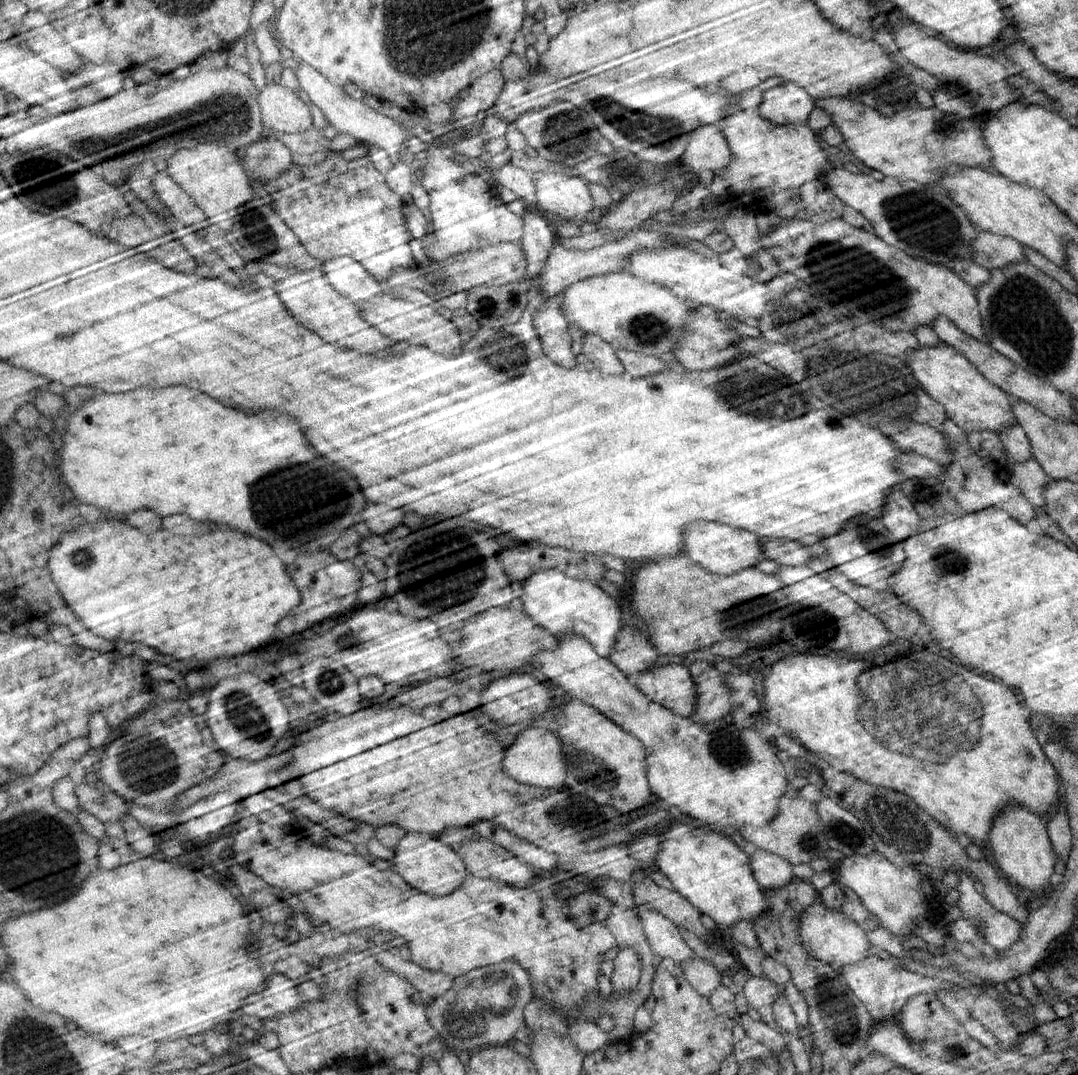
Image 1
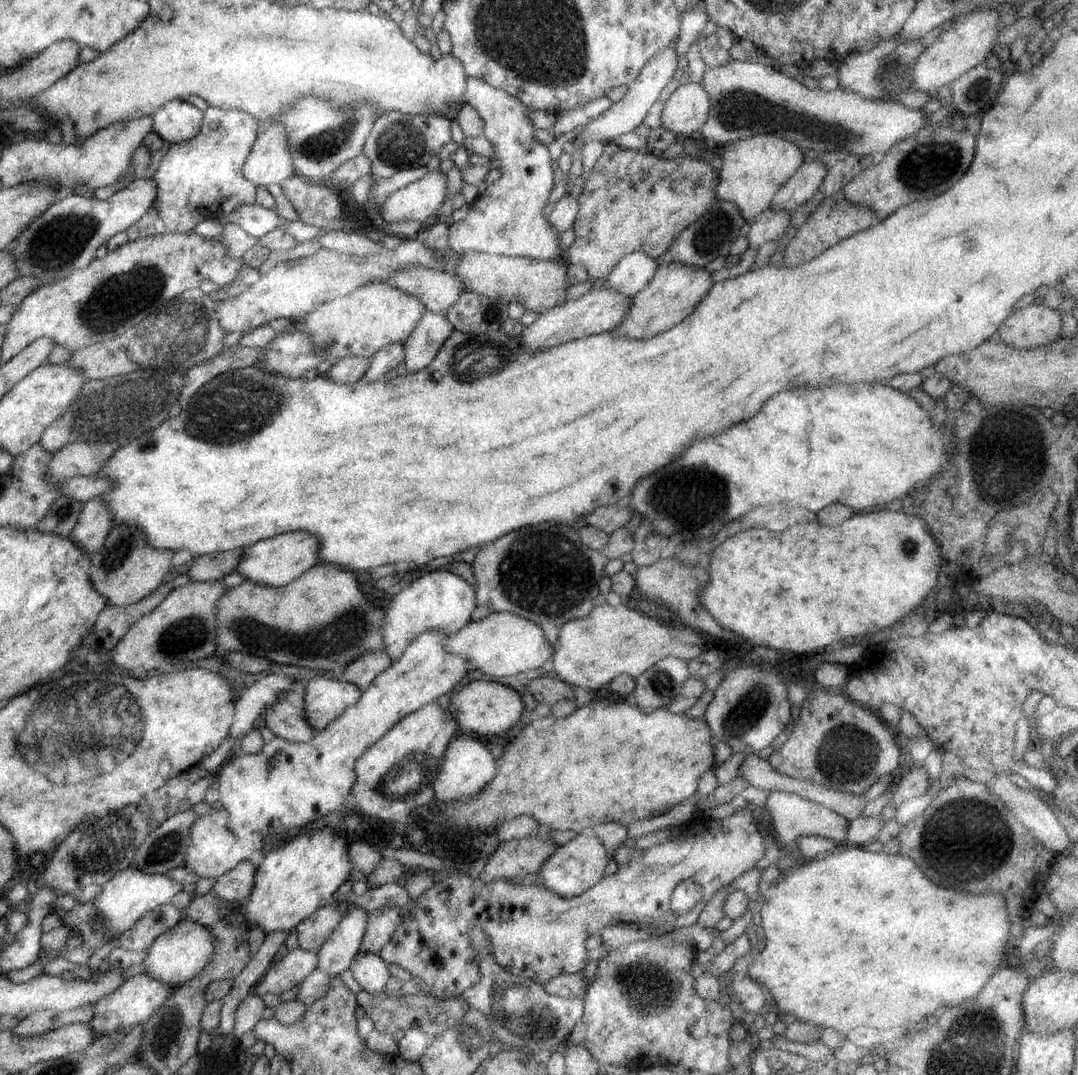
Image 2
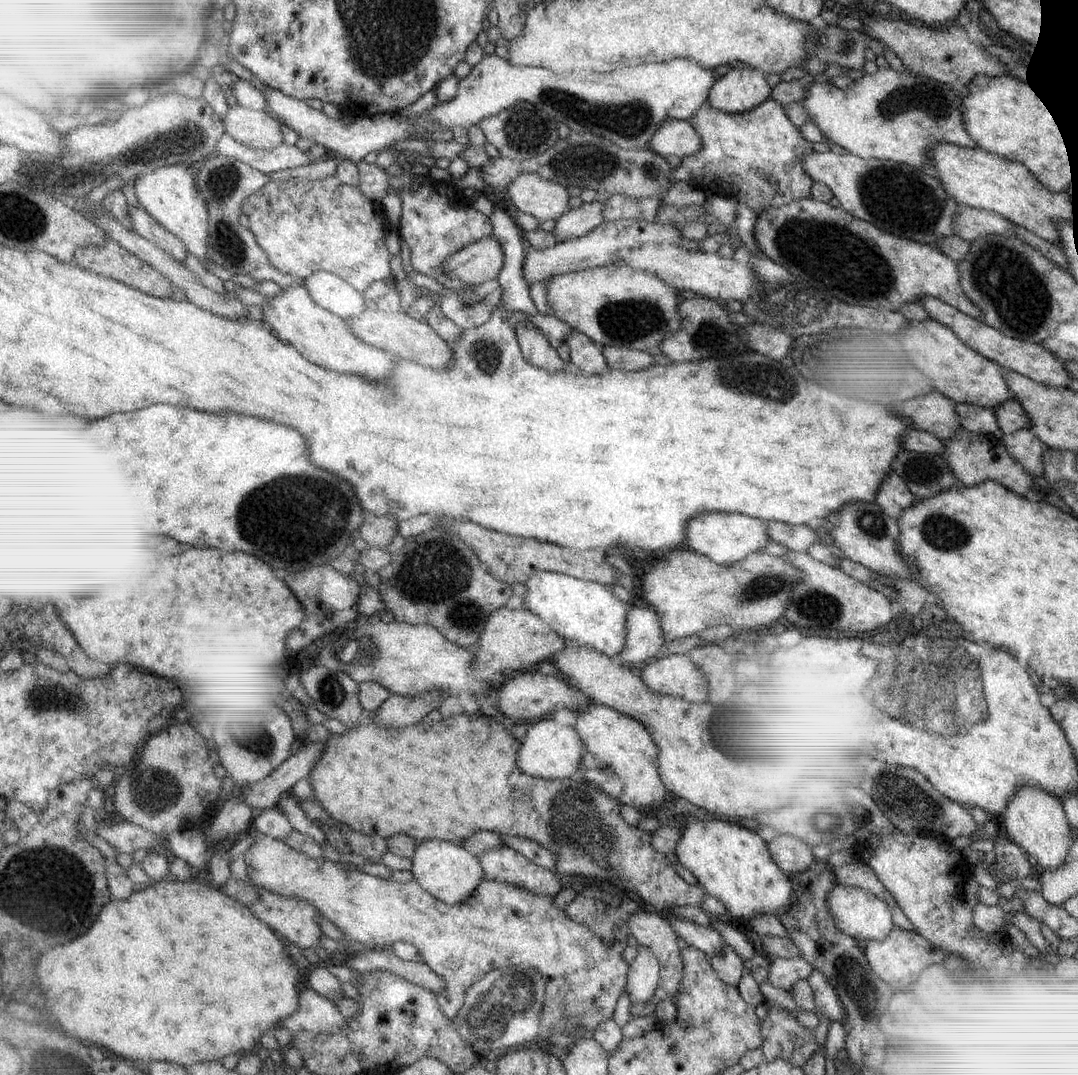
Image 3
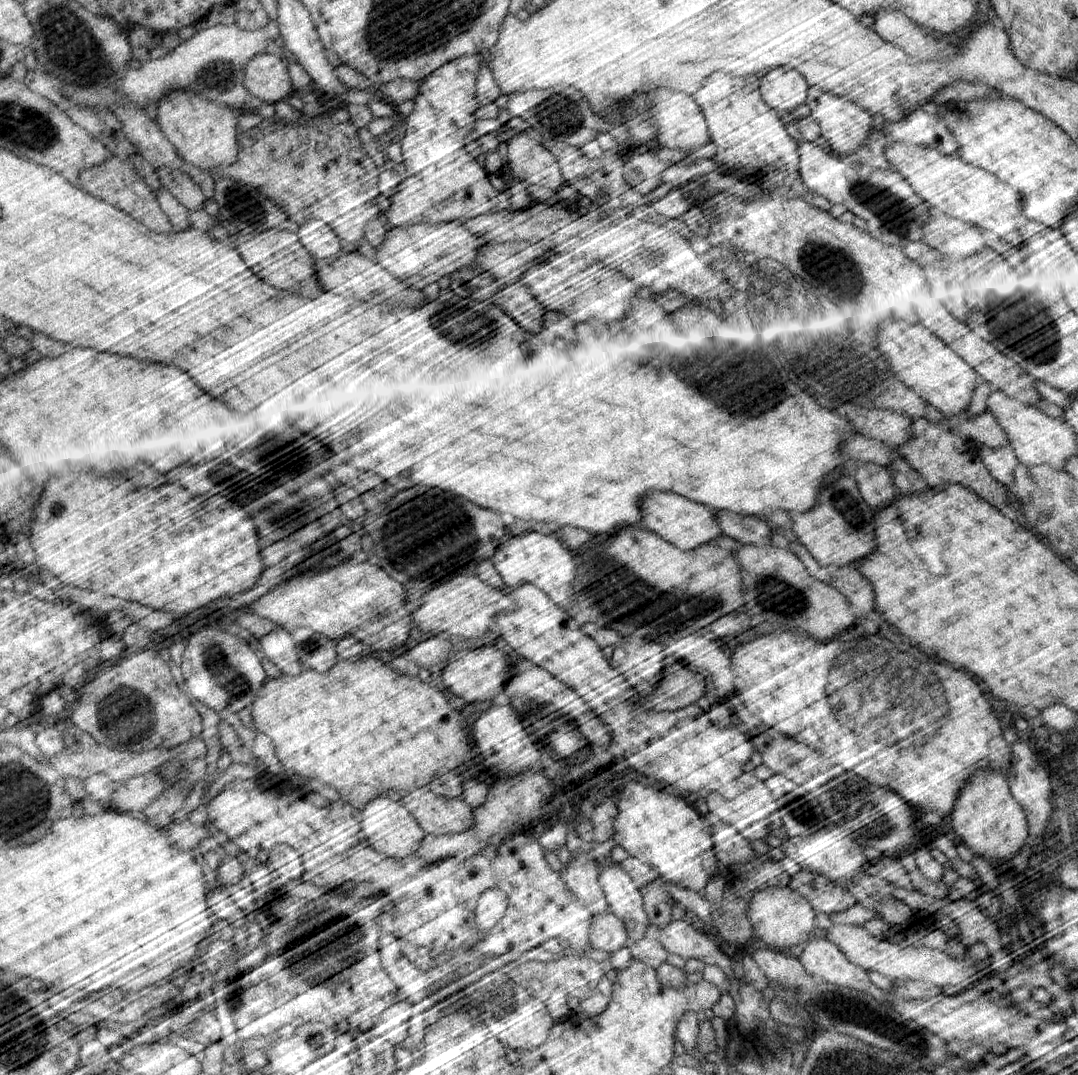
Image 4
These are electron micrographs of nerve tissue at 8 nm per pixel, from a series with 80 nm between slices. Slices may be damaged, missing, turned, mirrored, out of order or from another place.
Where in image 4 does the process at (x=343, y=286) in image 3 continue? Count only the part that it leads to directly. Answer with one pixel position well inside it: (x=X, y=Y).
(x=317, y=237)

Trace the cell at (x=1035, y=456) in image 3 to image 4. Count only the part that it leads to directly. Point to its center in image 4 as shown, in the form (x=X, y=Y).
(x=1000, y=462)

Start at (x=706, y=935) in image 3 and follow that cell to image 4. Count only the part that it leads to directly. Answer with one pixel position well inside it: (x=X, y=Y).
(x=624, y=897)

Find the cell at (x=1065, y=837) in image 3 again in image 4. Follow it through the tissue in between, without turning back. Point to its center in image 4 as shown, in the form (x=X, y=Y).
(x=986, y=818)

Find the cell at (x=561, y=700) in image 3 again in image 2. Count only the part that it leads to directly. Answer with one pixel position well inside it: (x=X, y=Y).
(x=486, y=708)

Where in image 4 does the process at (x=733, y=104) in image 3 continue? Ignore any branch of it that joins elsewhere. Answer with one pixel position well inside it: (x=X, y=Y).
(x=783, y=89)

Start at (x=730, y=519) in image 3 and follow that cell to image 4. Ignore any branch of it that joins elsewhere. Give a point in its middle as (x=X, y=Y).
(x=687, y=525)

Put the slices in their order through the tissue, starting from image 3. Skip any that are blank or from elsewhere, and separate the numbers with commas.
3, 1, 2, 4

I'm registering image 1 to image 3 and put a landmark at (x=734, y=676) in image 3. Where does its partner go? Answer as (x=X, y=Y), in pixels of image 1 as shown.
(x=734, y=692)

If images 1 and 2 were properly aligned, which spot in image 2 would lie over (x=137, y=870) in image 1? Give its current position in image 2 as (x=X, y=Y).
(x=861, y=862)

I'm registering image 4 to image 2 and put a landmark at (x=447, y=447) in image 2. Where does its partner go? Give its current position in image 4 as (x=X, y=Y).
(x=529, y=413)

